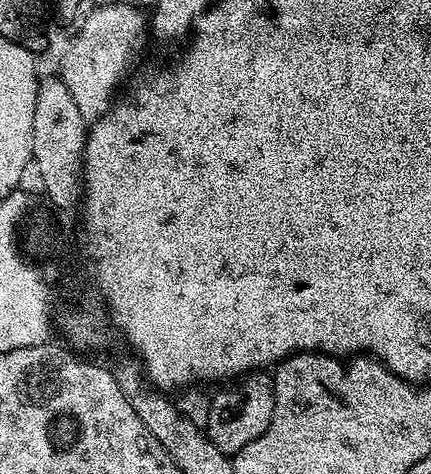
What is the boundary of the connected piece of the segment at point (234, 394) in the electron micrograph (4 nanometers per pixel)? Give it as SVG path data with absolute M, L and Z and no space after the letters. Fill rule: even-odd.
M257 370L248 373L235 386L221 388L224 388L221 392L211 393L208 402L206 435L224 456L231 458L242 450L242 446L250 446L254 438L262 438L262 434L266 434L266 426L270 426L270 418L274 418L274 386L267 371Z

